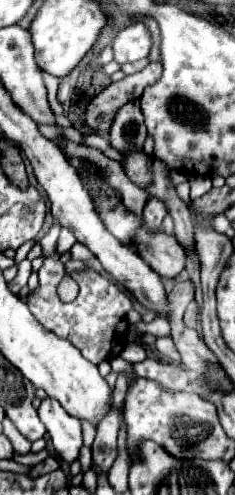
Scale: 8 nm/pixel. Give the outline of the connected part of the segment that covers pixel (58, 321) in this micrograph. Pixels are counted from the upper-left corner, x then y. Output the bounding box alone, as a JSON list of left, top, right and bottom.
[28,222,132,364]

